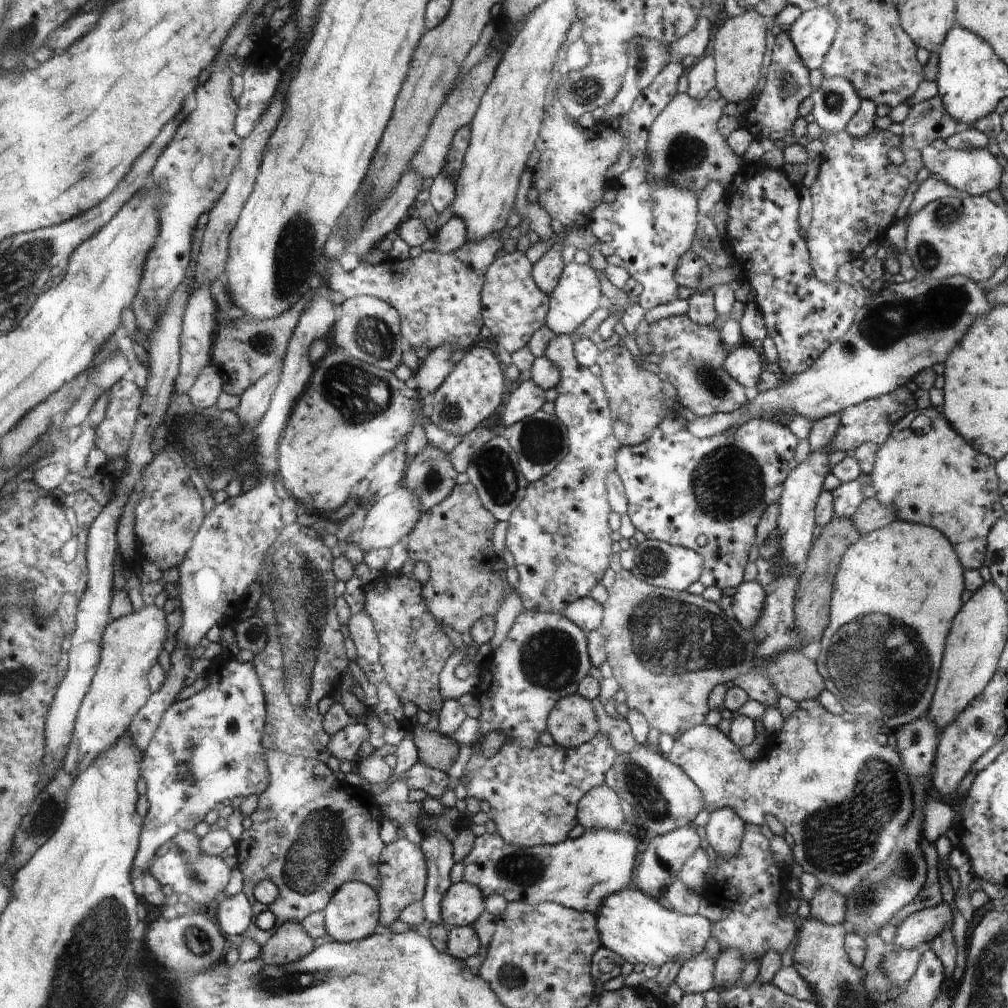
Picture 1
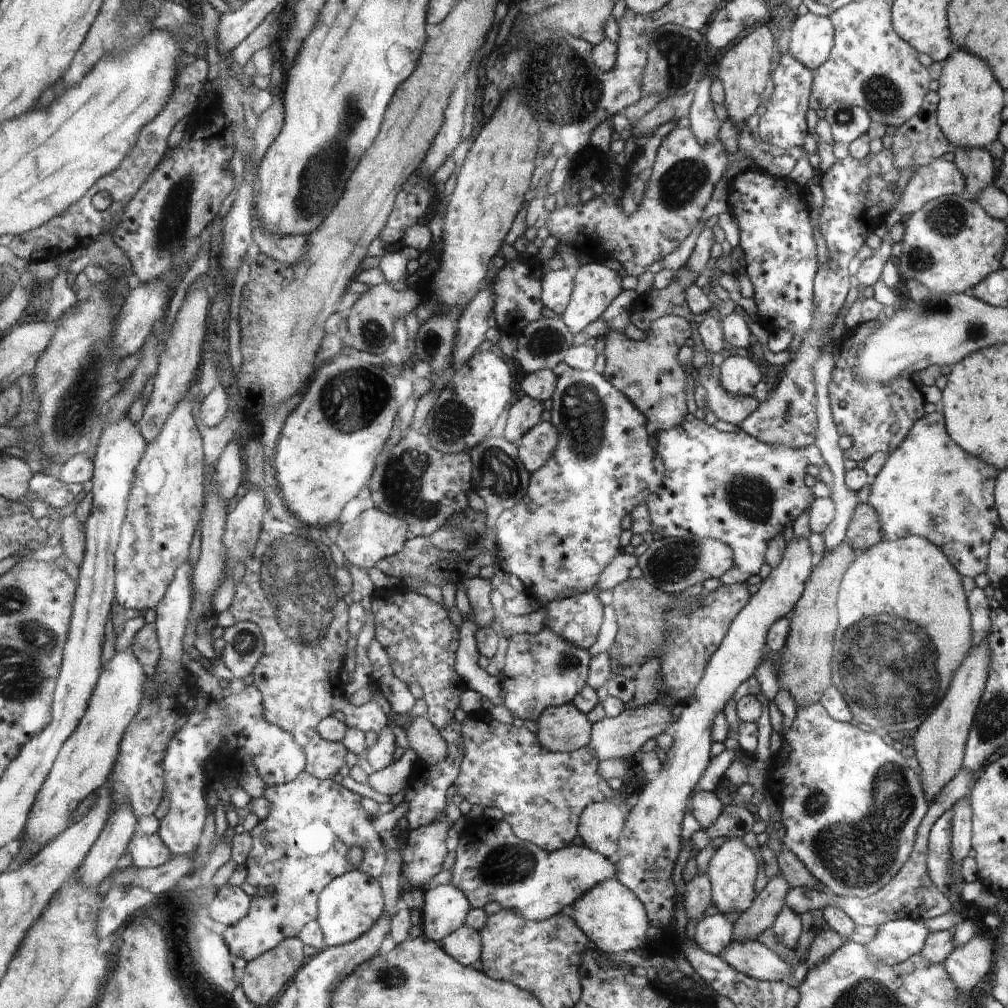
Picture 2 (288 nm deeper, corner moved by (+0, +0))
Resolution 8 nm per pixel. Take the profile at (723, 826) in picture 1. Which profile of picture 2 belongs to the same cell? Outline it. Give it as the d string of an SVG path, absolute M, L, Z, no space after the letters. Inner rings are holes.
M731 838L727 842L723 842L715 854L709 860L709 868L707 868L707 876L709 876L709 884L711 884L711 894L713 894L713 904L721 910L719 914L727 914L727 920L733 924L741 912L745 912L753 898L753 878L755 878L755 858L751 854L751 850L741 842L741 838Z

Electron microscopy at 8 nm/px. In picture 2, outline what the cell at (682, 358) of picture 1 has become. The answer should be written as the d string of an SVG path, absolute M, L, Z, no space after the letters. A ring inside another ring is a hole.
M713 364L701 366L693 380L705 390L705 412L713 412L719 420L719 426L739 426L759 408L759 400L753 396L735 396L725 390L721 384L721 370Z

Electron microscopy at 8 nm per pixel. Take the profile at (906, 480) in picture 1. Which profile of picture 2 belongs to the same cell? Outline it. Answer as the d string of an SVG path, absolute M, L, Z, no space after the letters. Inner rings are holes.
M941 412L925 414L921 420L917 420L907 438L885 458L885 464L881 466L879 474L869 482L871 492L867 498L867 504L871 504L881 522L883 540L901 540L909 534L921 536L929 542L933 542L937 548L943 550L945 558L961 572L965 578L975 578L979 574L985 574L987 570L987 554L989 554L989 542L997 528L1001 528L999 514L995 510L995 478L999 470L995 466L985 464L977 456L971 456L965 452L957 442L947 434L945 430L945 418Z

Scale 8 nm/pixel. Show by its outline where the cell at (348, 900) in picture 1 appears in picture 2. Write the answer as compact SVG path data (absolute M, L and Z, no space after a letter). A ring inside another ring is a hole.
M353 870L333 880L333 884L329 884L329 888L325 888L325 892L319 898L319 922L329 948L345 946L359 940L377 924L377 920L381 920L383 914L385 914L385 898L381 886L361 870Z

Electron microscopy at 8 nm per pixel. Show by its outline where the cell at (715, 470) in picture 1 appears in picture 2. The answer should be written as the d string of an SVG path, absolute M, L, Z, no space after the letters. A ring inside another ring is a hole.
M689 420L677 428L659 432L657 448L653 450L657 452L661 464L665 464L665 480L661 480L661 488L655 488L653 494L649 494L645 500L645 506L649 508L649 530L661 538L719 540L731 546L733 566L719 578L721 586L743 584L749 576L757 574L763 564L763 554L767 552L769 540L781 534L785 522L795 520L799 512L811 502L811 488L803 484L805 466L821 466L825 462L813 444L805 448L789 448L783 444L771 446L759 442L743 430L725 432L721 426L707 426L703 420Z

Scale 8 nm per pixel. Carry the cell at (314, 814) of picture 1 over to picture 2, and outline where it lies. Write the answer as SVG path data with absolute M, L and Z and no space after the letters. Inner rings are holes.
M305 770L297 780L289 782L289 784L275 786L275 788L267 786L265 798L271 800L273 808L271 808L269 818L259 820L259 824L251 830L253 850L245 864L245 868L247 868L245 882L255 886L257 892L269 890L269 896L261 898L259 894L255 894L253 902L251 902L251 914L245 916L233 928L225 930L225 934L223 934L223 938L227 940L227 944L233 952L233 958L239 956L245 962L257 960L265 952L277 948L283 940L299 938L301 932L305 930L305 926L319 920L319 898L325 892L325 888L329 888L329 884L333 884L333 880L349 874L353 870L361 870L369 878L379 882L381 874L385 872L383 868L385 868L387 846L385 846L383 836L375 828L377 818L369 816L369 812L361 804L363 798L359 794L347 790L345 786L341 786L339 780L321 780ZM353 846L361 846L365 850L365 858L363 858L361 866L353 866L347 858L347 852Z

